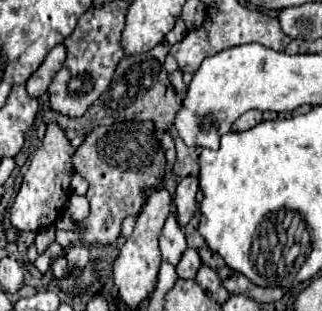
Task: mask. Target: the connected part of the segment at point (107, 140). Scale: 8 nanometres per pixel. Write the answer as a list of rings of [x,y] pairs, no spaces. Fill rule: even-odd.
[[[137,120],[93,128],[71,160],[75,170],[89,182],[87,200],[91,204],[91,212],[83,222],[79,222],[77,230],[57,230],[57,244],[63,248],[73,246],[77,240],[85,246],[113,244],[119,236],[123,218],[139,214],[143,206],[143,190],[157,184],[167,164],[161,142],[155,136],[153,122]]]

